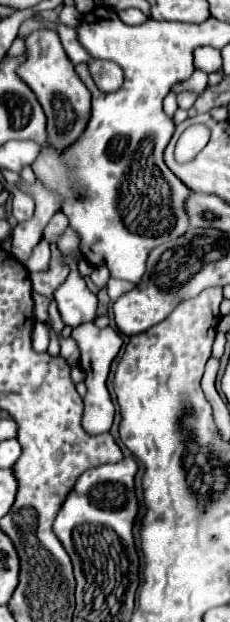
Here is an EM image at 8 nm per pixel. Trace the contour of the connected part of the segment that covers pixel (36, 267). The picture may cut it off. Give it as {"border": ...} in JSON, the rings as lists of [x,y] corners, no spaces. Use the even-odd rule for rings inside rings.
{"border":[[[39,243],[33,249],[33,255],[29,257],[29,261],[25,263],[25,267],[29,269],[29,273],[41,273],[49,269],[49,245],[47,243]]]}

